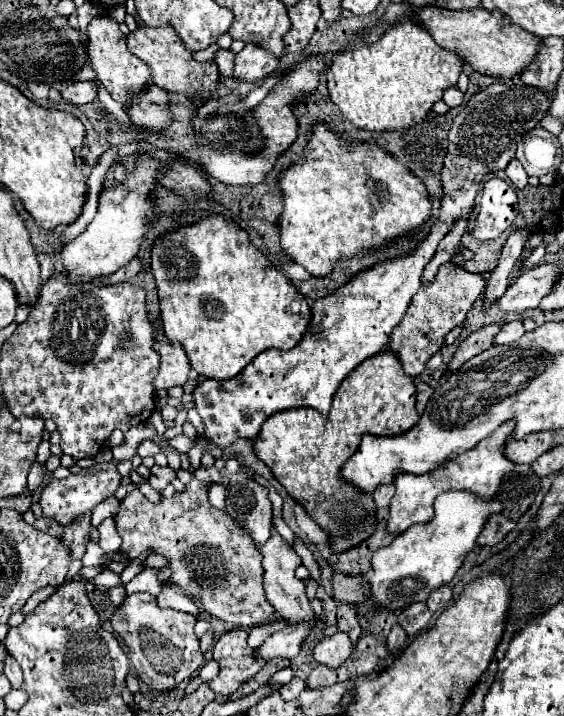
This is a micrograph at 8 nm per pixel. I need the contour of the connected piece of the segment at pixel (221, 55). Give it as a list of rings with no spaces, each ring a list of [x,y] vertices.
[[[218,50],[216,56],[214,56],[214,62],[218,66],[220,76],[232,78],[232,68],[234,68],[234,54],[232,54],[232,50]]]

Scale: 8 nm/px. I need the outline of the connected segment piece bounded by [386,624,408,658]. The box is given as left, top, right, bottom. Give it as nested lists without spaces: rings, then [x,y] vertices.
[[[394,624],[392,632],[390,632],[388,640],[386,640],[386,648],[388,648],[388,652],[392,654],[392,658],[396,658],[396,656],[398,656],[398,652],[402,652],[402,646],[404,646],[406,638],[408,638],[408,636],[406,636],[406,632],[404,632],[398,624]]]

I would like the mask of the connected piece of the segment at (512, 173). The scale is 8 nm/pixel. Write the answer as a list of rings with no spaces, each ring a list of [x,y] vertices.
[[[512,160],[510,164],[508,164],[508,168],[506,168],[506,174],[508,174],[508,178],[512,180],[512,184],[516,186],[516,188],[526,188],[528,186],[528,174],[526,174],[526,170],[524,170],[524,166],[520,164],[520,160]]]

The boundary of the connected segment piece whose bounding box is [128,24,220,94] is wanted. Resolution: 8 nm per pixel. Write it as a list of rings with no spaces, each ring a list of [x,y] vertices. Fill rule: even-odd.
[[[168,24],[164,28],[138,28],[136,32],[128,34],[128,48],[134,56],[138,56],[144,64],[152,70],[152,84],[164,88],[168,92],[182,92],[182,94],[200,94],[200,92],[216,92],[218,90],[218,72],[212,62],[196,62],[192,52],[180,44],[180,38]]]

